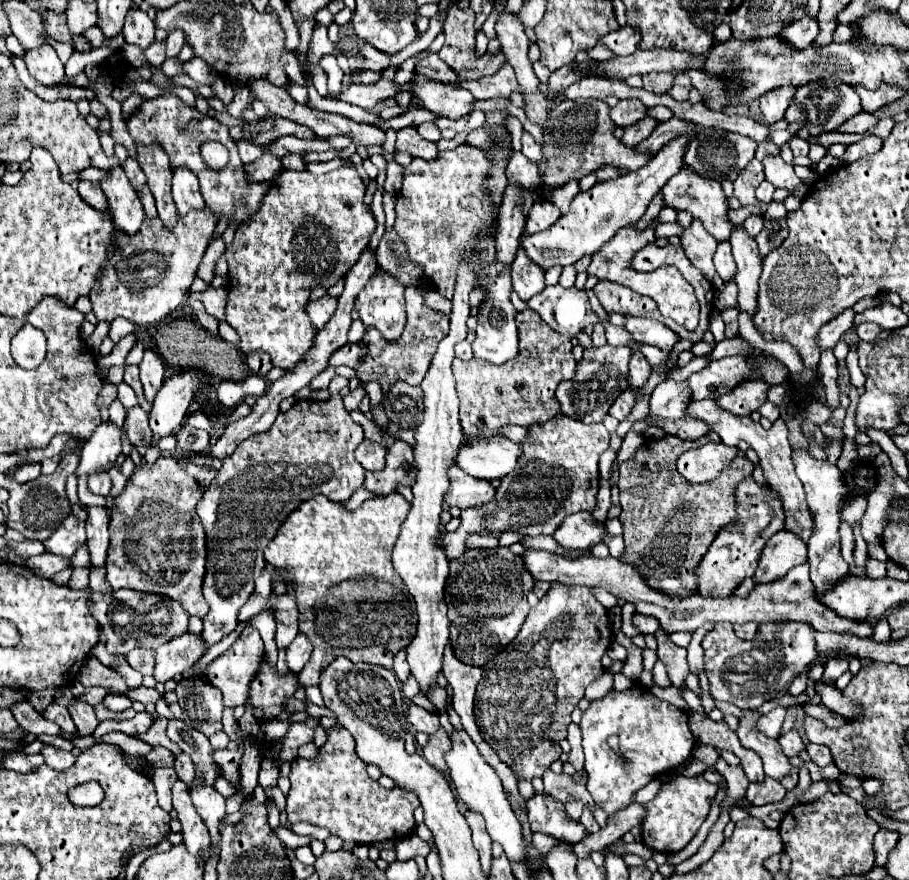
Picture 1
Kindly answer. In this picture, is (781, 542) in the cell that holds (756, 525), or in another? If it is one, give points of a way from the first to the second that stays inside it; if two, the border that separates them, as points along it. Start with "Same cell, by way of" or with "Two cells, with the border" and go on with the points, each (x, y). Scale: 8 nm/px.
Two cells, with the border (752, 578), (759, 565), (761, 552), (771, 539), (771, 536), (785, 529)

